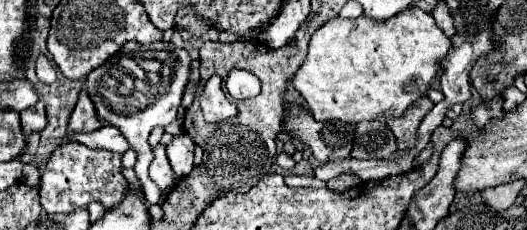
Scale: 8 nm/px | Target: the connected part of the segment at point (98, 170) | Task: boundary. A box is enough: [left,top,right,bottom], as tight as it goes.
[40,142,128,214]

